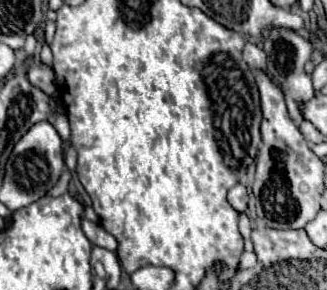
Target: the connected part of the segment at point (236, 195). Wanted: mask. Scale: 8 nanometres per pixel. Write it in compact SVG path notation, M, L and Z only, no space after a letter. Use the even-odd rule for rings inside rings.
M234 185L230 191L228 191L228 203L238 211L238 213L244 213L246 211L246 205L248 205L248 193L246 193L246 187L244 185Z

